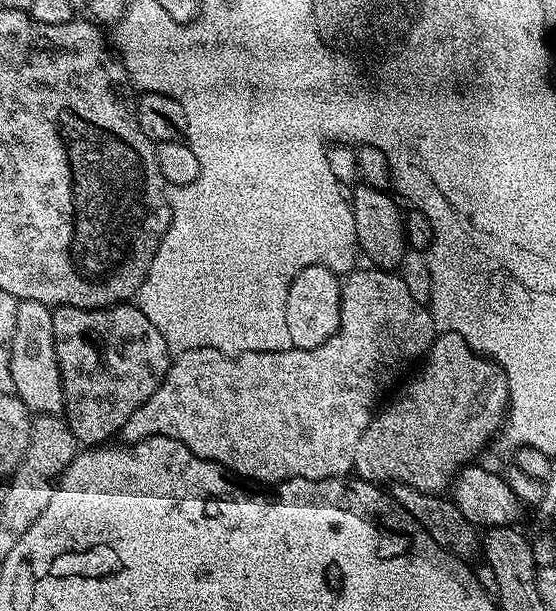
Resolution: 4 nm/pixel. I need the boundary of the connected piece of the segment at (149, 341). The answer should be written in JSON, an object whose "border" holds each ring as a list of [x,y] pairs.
{"border":[[[133,303],[116,304],[112,308],[53,309],[52,329],[56,362],[59,366],[65,400],[64,419],[82,446],[102,446],[121,433],[124,422],[156,394],[160,382],[170,369],[172,353],[160,330],[148,322],[141,308]]]}

